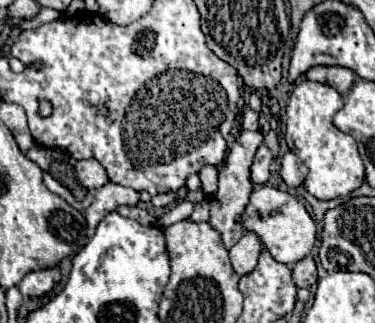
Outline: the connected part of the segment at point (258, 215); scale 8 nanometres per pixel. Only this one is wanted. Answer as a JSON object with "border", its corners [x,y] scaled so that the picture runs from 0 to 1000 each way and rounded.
{"border":[[[693,573],[677,585],[667,628],[645,659],[645,697],[656,715],[677,715],[693,734],[699,759],[725,783],[725,796],[763,820],[811,802],[843,752],[843,697],[821,666],[811,628],[784,604],[720,573]]]}

